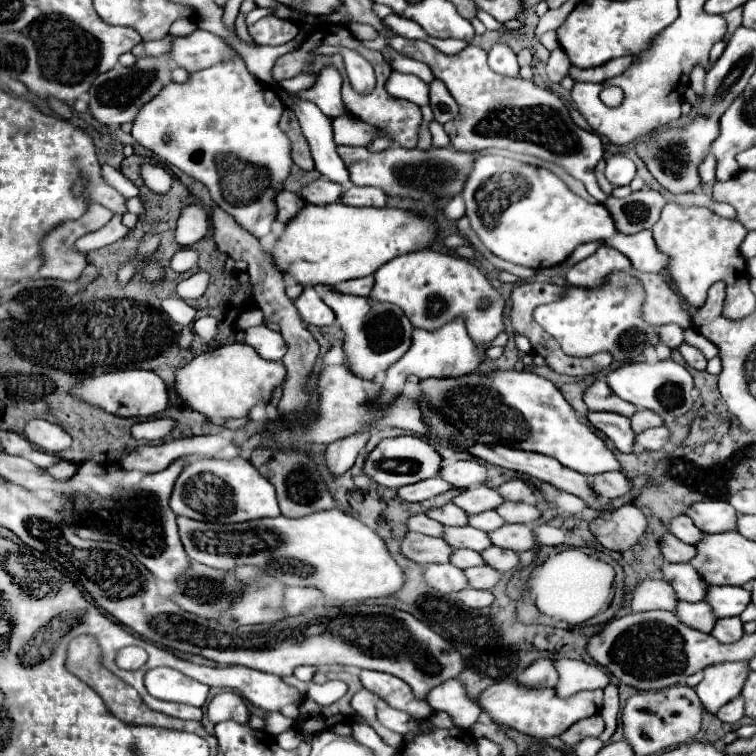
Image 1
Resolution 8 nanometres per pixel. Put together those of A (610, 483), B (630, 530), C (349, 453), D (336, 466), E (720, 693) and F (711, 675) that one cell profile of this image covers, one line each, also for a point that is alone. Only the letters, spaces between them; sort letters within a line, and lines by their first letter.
A
B
C D
E F

